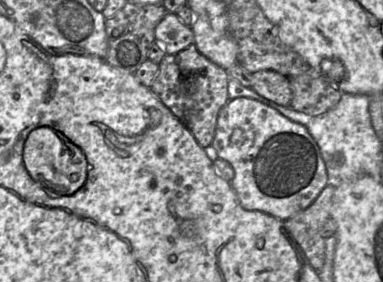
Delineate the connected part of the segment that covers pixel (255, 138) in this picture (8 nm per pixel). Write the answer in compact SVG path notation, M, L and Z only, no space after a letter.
M239 97L230 99L227 104L221 108L217 118L215 134L210 152L212 152L214 157L222 158L231 164L234 171L233 179L231 180L231 187L244 209L263 213L281 221L285 221L306 209L318 197L323 188L330 183L320 149L307 128L299 123L289 120L280 114L276 109L251 98Z

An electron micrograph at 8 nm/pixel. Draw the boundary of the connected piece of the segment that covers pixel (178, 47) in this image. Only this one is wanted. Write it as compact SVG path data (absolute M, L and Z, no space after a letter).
M167 12L155 28L155 39L162 44L166 54L176 54L194 43L194 34L176 13Z

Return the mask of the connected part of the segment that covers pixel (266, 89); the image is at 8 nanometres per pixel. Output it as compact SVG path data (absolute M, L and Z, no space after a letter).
M271 70L251 74L251 88L260 96L284 107L292 100L291 83L288 77Z

